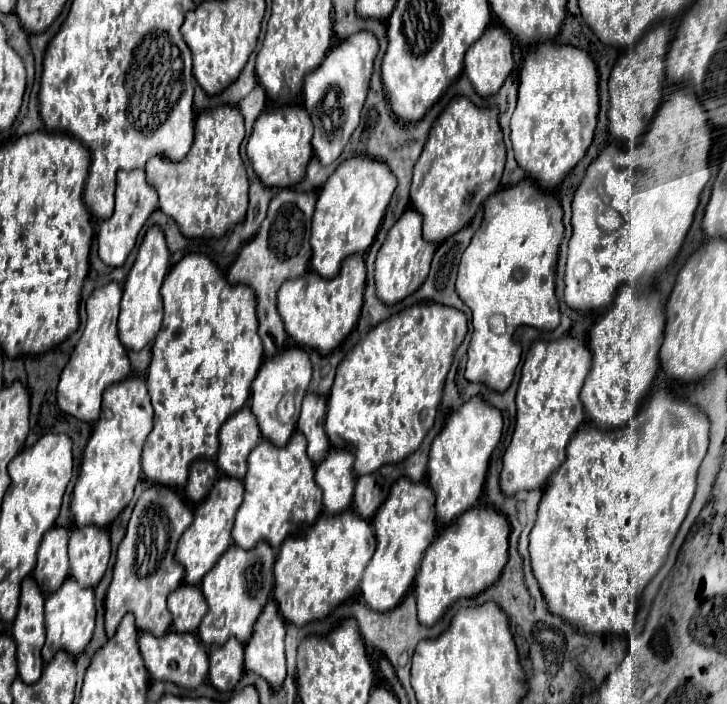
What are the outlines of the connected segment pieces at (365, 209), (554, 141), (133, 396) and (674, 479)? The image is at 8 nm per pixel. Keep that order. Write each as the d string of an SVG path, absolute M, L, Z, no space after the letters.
M358 156L342 162L318 194L310 236L310 268L324 278L334 278L346 256L366 252L382 224L394 188L396 178L392 178L392 172L388 170L388 166L384 166L384 162L368 156Z
M540 42L524 56L518 106L510 120L516 162L544 188L554 188L592 144L598 116L598 70L594 60L572 44Z
M128 376L124 382L108 386L104 392L102 414L94 424L92 436L82 454L80 474L72 492L72 516L76 526L108 526L132 500L136 484L142 480L140 454L146 436L152 430L152 402L146 380Z
M666 390L652 392L640 404L638 412L624 428L610 430L610 432L604 432L604 430L596 428L594 424L582 424L578 428L578 432L570 438L570 442L566 446L564 464L552 474L548 486L544 488L544 496L538 506L538 520L536 520L536 524L530 532L530 538L528 538L530 540L528 552L530 552L532 574L540 586L544 602L548 604L548 608L552 608L554 614L560 614L566 622L572 622L580 632L588 632L588 634L618 634L622 630L628 630L628 626L634 620L638 598L640 598L642 590L660 570L660 566L670 550L670 544L672 544L682 520L686 518L686 512L688 512L688 506L692 502L694 488L696 488L696 472L698 472L698 466L700 466L700 462L706 454L706 448L708 448L708 428L710 428L708 418L700 408L696 408L694 404L690 404L686 400L674 398Z

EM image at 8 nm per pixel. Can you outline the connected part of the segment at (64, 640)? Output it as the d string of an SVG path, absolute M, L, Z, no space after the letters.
M66 578L64 584L52 592L44 602L44 628L46 628L46 642L42 648L44 662L50 662L58 650L68 650L68 654L80 654L94 632L94 590L80 586L74 578Z

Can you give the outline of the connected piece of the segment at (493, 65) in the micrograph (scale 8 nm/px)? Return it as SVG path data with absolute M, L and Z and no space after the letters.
M490 26L482 38L474 42L464 60L464 74L470 78L474 90L486 98L494 94L514 68L514 40L502 26Z

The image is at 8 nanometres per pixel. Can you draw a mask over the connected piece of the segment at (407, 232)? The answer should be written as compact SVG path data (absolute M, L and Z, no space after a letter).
M408 208L390 228L378 256L376 256L376 296L384 304L396 304L402 298L410 296L428 276L432 256L436 252L434 242L422 238L422 214L414 208Z

